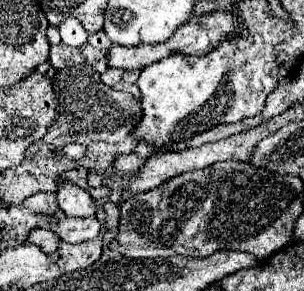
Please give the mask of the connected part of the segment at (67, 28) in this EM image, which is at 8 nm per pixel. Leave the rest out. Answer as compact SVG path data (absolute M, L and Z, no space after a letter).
M67 18L65 22L59 24L59 32L61 32L61 40L67 46L83 46L87 42L87 30L81 28L81 22L77 22L77 18Z

